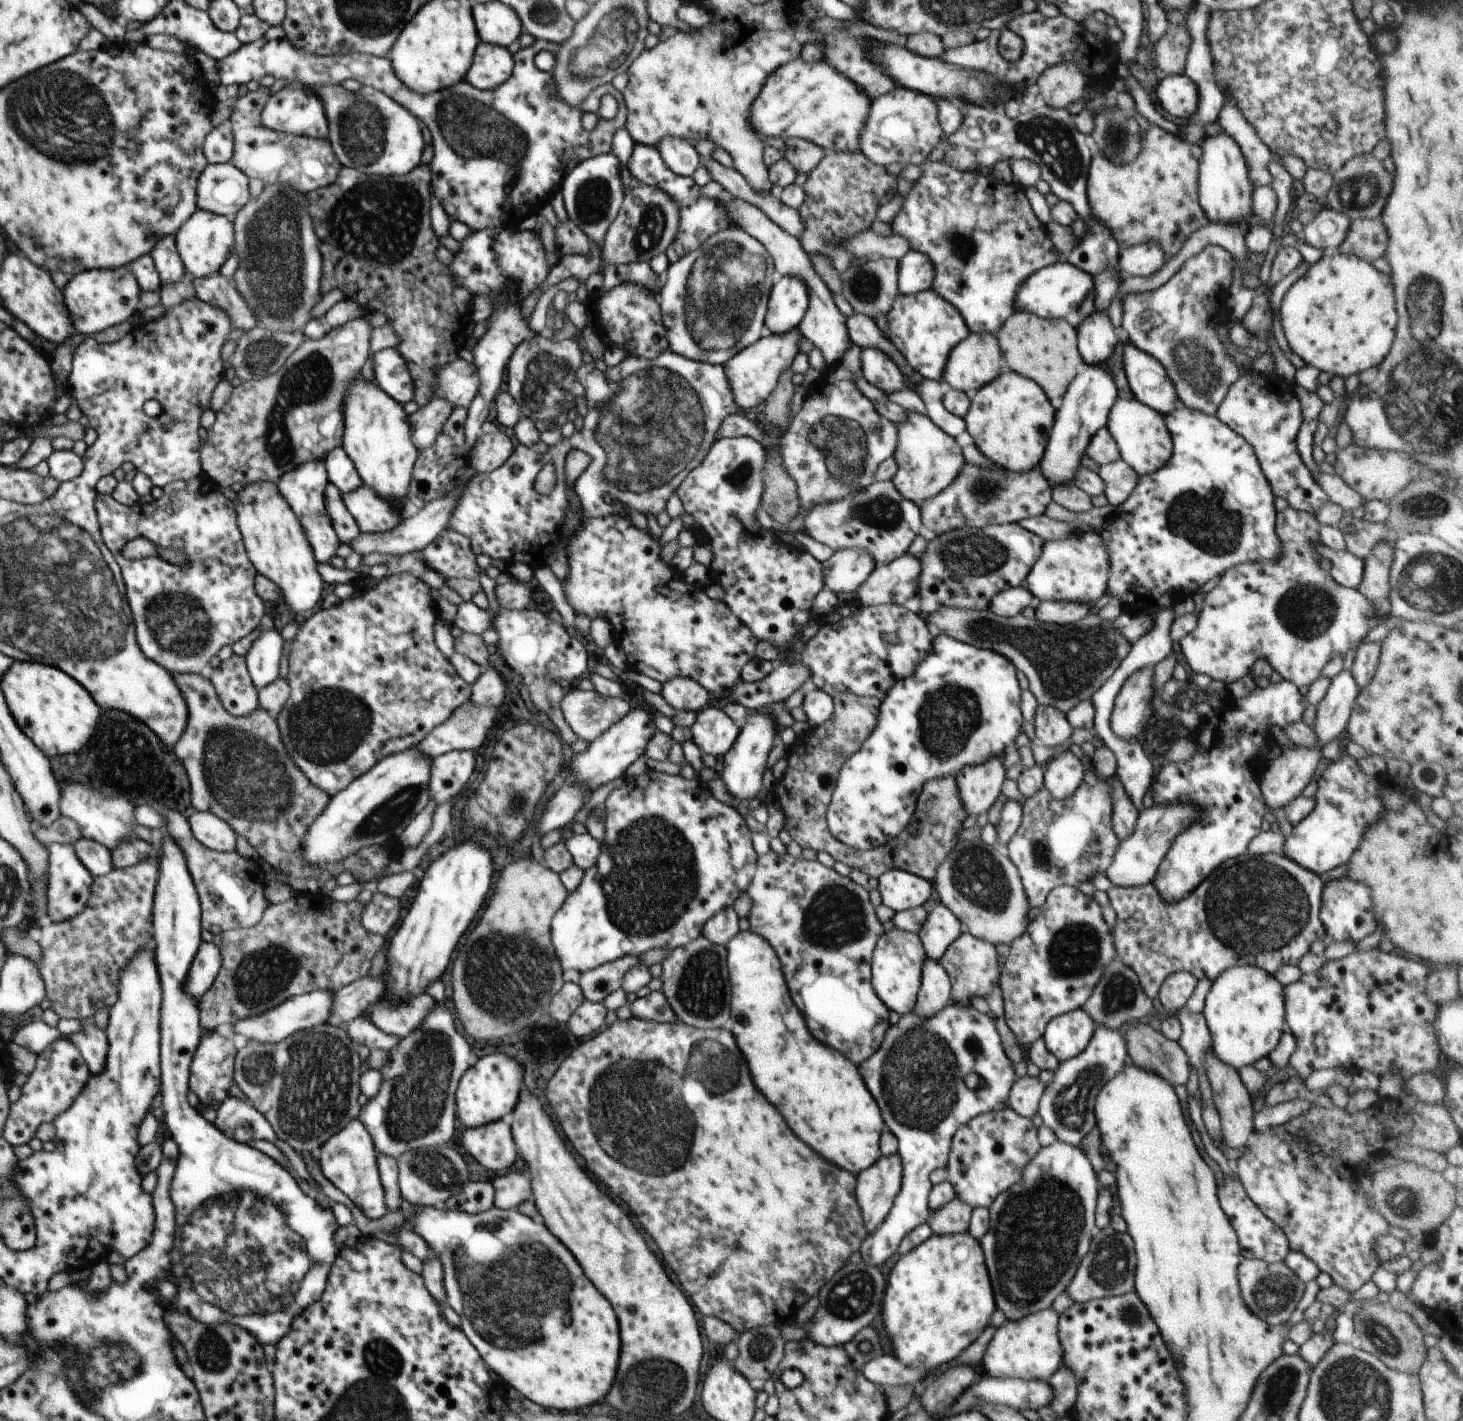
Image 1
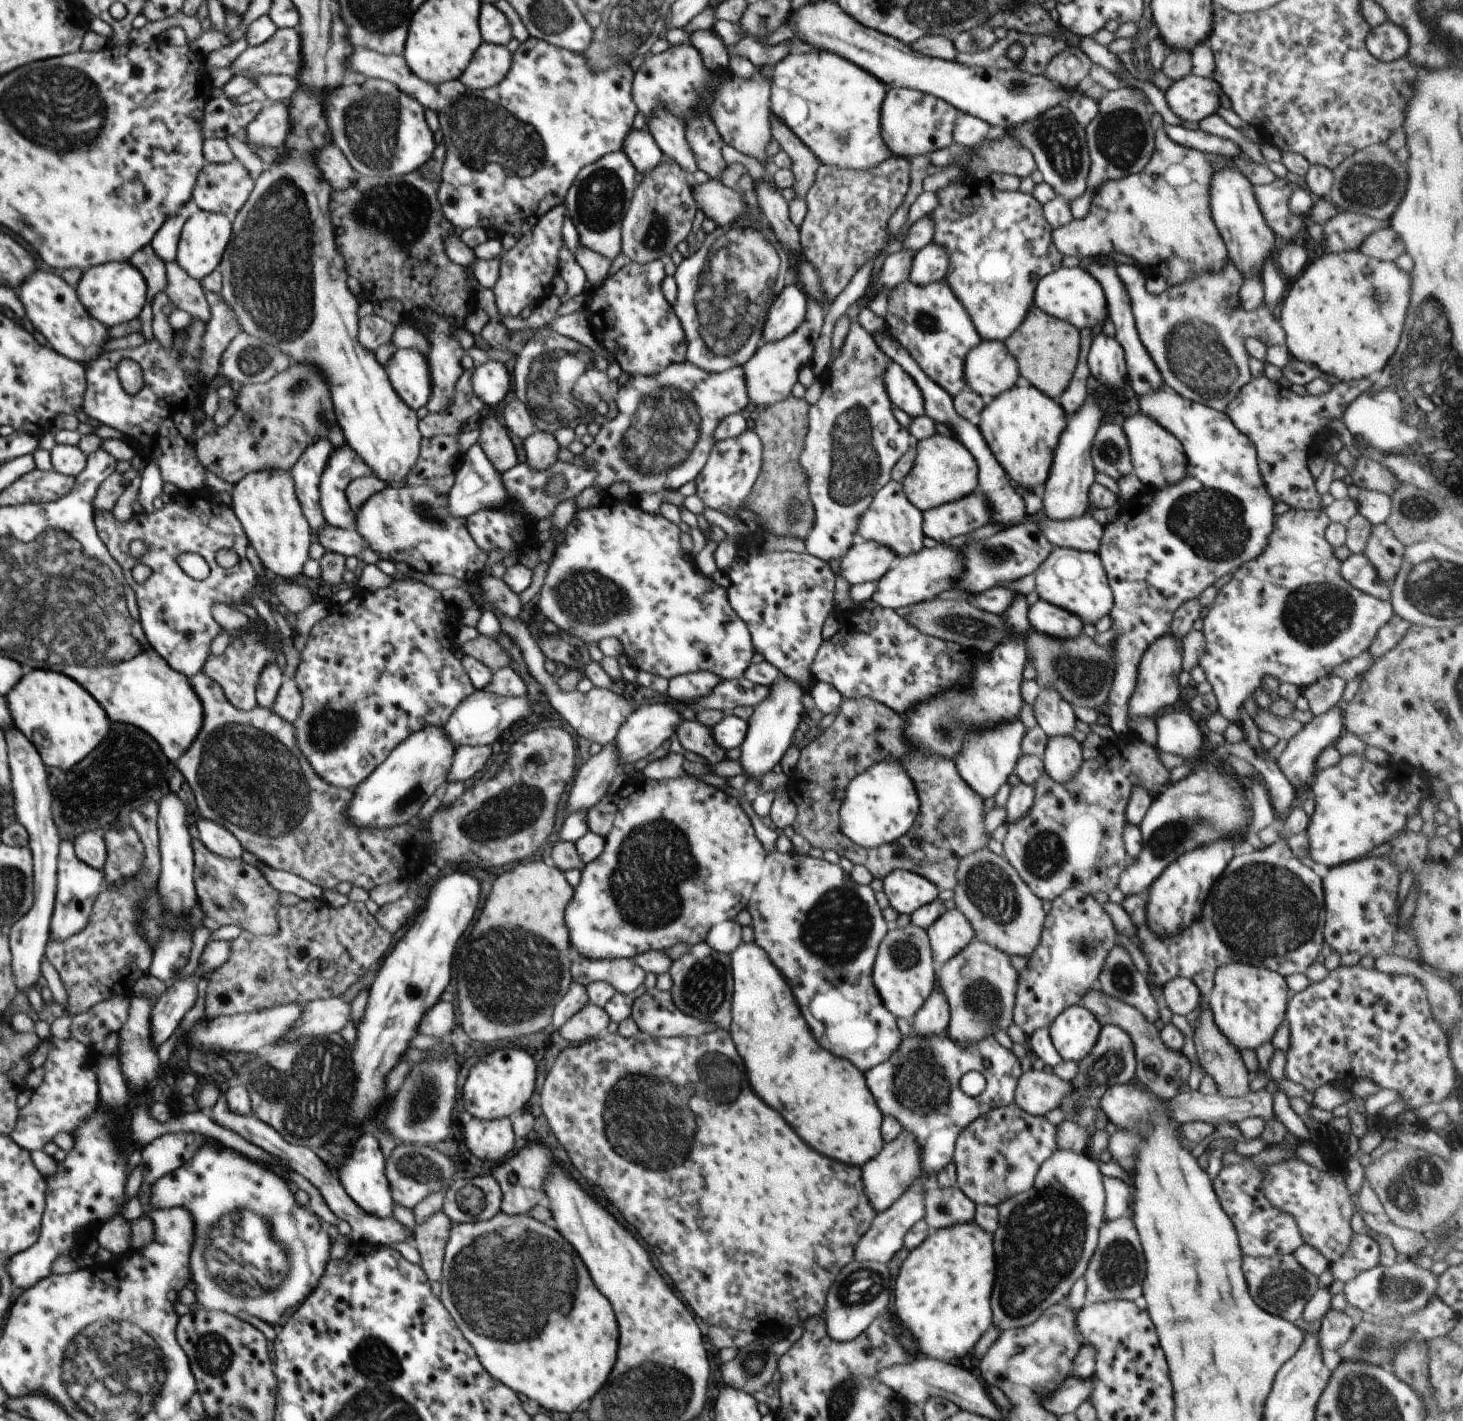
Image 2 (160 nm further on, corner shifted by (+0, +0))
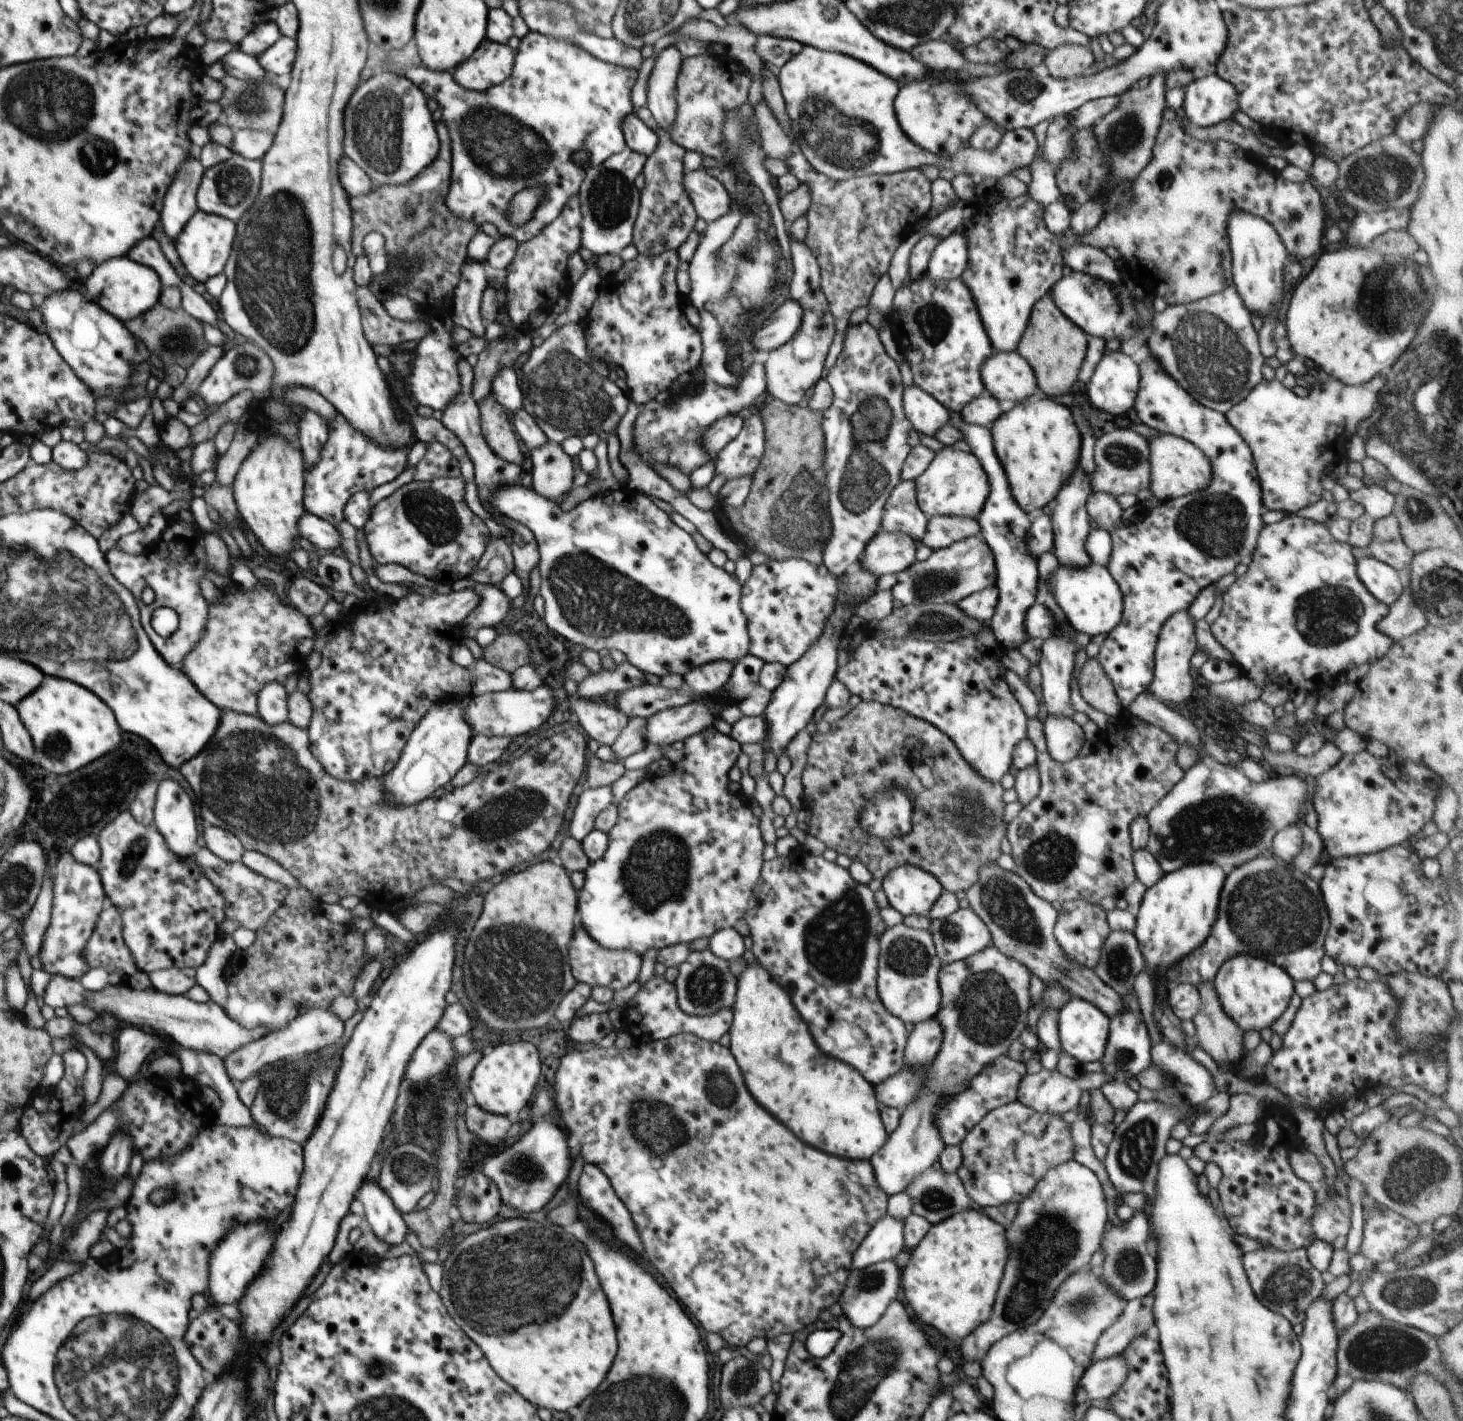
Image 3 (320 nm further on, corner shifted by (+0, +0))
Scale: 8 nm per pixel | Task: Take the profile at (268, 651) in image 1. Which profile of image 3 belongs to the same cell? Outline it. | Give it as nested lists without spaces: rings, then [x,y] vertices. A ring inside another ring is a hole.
[[[268,682],[258,694],[257,716],[270,726],[287,722],[287,699],[286,689],[280,682]]]

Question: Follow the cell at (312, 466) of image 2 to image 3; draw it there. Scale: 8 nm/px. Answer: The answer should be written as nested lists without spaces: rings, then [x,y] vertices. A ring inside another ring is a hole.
[[[306,409],[298,421],[298,431],[299,449],[307,471],[318,464],[322,456],[322,448],[328,442],[329,428],[316,412]]]

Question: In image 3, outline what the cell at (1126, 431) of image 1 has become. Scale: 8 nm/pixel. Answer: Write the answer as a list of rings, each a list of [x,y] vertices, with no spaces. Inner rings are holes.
[[[1169,433],[1148,438],[1150,448],[1150,492],[1162,501],[1172,500],[1204,490],[1212,482],[1213,470],[1210,460],[1194,444]]]

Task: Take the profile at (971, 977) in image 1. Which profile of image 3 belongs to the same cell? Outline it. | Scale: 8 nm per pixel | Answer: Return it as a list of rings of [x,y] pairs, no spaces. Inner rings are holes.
[[[989,946],[981,952],[969,958],[942,965],[938,972],[938,982],[941,991],[940,1010],[936,1014],[942,1032],[944,1032],[942,1046],[933,1064],[930,1066],[926,1086],[922,1094],[914,1098],[903,1111],[897,1130],[888,1135],[888,1139],[881,1150],[878,1150],[870,1158],[874,1178],[878,1182],[878,1188],[886,1194],[892,1196],[903,1192],[906,1186],[918,1176],[933,1166],[938,1165],[940,1154],[944,1151],[944,1142],[940,1138],[938,1126],[936,1126],[936,1112],[944,1106],[946,1096],[954,1096],[964,1092],[970,1086],[970,1080],[978,1076],[984,1066],[989,1066],[998,1056],[1007,1054],[1010,1045],[1020,1039],[1022,1030],[1027,1028],[1026,1010],[1030,1009],[1030,976],[1026,966],[1020,962],[1005,956],[1000,950]]]

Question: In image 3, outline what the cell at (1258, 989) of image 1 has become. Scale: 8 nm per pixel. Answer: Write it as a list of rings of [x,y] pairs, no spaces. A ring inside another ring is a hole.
[[[1236,954],[1227,959],[1218,970],[1213,982],[1220,1006],[1226,1016],[1230,1016],[1242,1032],[1270,1028],[1290,1004],[1290,998],[1295,993],[1294,982],[1286,974],[1286,970],[1250,954]]]

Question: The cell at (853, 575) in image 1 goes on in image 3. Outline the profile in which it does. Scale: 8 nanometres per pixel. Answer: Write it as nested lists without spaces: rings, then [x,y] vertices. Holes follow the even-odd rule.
[[[881,530],[866,544],[866,550],[858,561],[859,566],[876,578],[899,574],[917,562],[916,550],[920,544],[917,545],[908,534]]]

